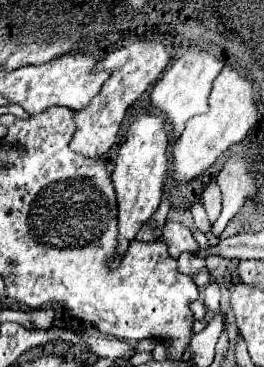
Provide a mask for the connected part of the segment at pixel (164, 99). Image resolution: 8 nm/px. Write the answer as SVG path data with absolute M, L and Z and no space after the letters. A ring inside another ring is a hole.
M192 49L192 51L186 51L178 61L174 61L164 71L164 75L154 83L154 89L150 93L150 105L160 109L168 117L172 125L170 141L176 141L182 135L182 129L188 119L192 119L198 113L206 113L212 81L218 77L222 67L224 67L224 59L218 59L206 51Z

